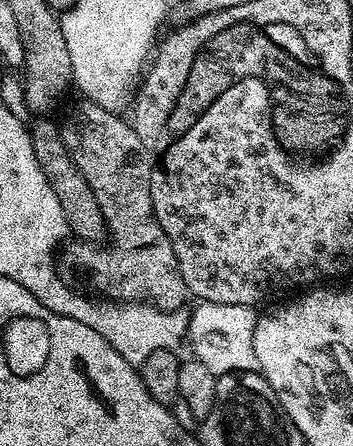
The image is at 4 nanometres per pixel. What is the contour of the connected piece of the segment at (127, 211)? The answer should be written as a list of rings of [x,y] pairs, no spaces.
[[[80,99],[80,104],[61,120],[60,136],[72,156],[77,170],[84,176],[93,195],[97,198],[97,205],[101,208],[106,224],[106,235],[111,244],[67,242],[61,248],[61,264],[73,271],[79,272],[84,268],[91,272],[87,280],[99,291],[100,297],[116,302],[130,302],[133,304],[150,304],[162,311],[177,311],[182,309],[189,300],[189,293],[185,286],[185,278],[181,278],[181,270],[177,262],[177,254],[173,254],[173,246],[161,230],[161,222],[157,222],[153,210],[151,197],[151,157],[152,153],[141,146],[141,138],[137,138],[134,127],[122,119],[122,115],[105,110],[91,100]]]

